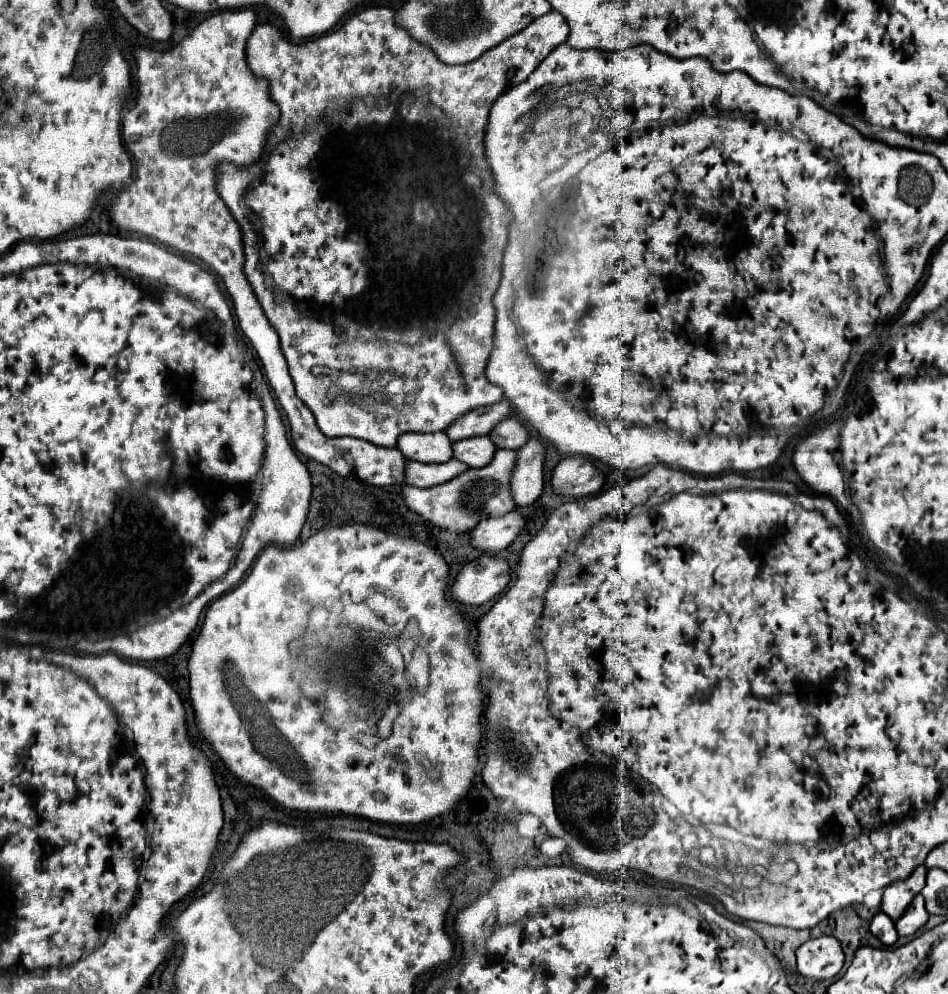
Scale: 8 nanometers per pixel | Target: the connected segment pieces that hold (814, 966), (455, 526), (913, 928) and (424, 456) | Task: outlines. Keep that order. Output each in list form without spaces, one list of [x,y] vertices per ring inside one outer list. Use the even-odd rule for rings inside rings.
[[[835,936],[809,940],[797,952],[797,970],[807,978],[833,978],[843,968],[845,954]]]
[[[497,450],[491,464],[479,470],[467,470],[461,476],[449,480],[447,484],[427,488],[427,490],[421,490],[415,486],[403,486],[405,504],[427,520],[429,532],[431,532],[431,526],[447,528],[453,532],[471,532],[481,518],[501,516],[515,508],[511,486],[509,486],[515,460],[517,460],[515,450]]]
[[[917,894],[915,900],[911,902],[911,906],[907,908],[907,912],[895,922],[899,936],[911,936],[911,934],[915,934],[927,922],[927,918],[929,918],[929,912],[925,910],[923,896]]]
[[[445,432],[433,434],[401,434],[397,448],[403,452],[407,460],[417,462],[447,462],[453,458],[453,442],[445,436]]]

